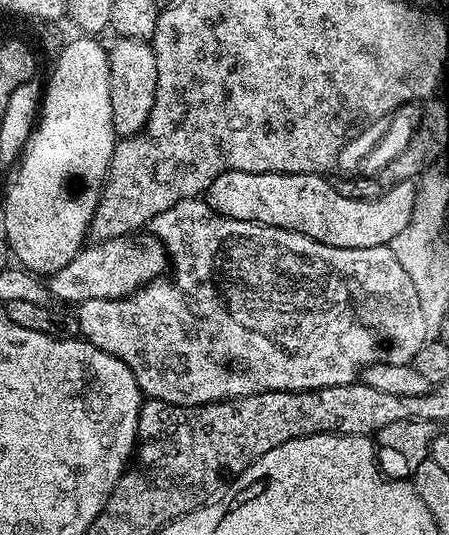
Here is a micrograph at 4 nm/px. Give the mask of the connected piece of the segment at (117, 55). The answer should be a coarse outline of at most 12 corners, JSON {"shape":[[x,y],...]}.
{"shape":[[109,43],[112,124],[143,133],[156,96],[151,43]]}

